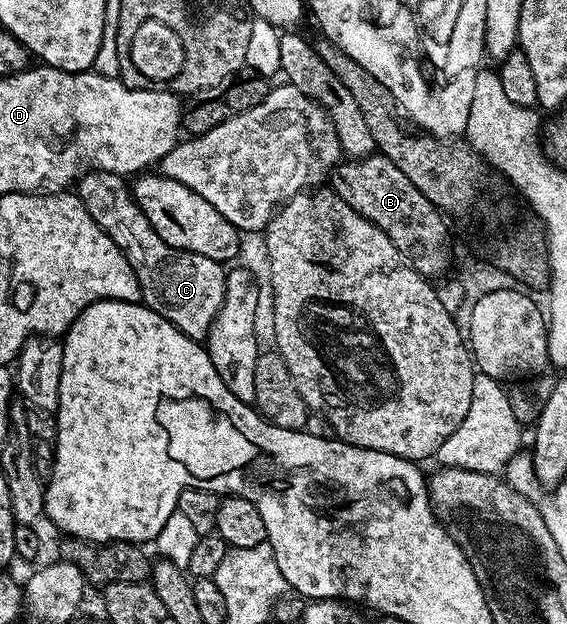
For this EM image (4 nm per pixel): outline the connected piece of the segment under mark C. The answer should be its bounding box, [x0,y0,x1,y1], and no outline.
[74,169,228,340]

